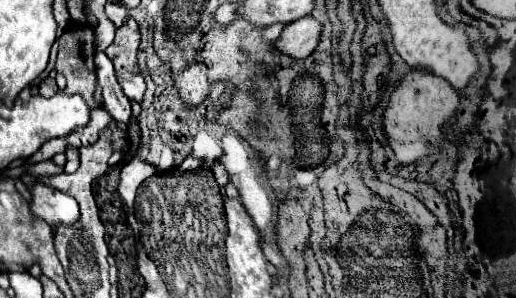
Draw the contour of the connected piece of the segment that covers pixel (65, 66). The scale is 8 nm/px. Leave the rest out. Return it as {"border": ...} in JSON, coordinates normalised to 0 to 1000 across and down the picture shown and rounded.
{"border":[[[138,87],[114,128],[114,181],[107,235],[126,255],[126,315],[153,315],[165,329],[176,369],[196,362],[184,336],[184,215],[180,215],[180,94],[176,87]]]}

